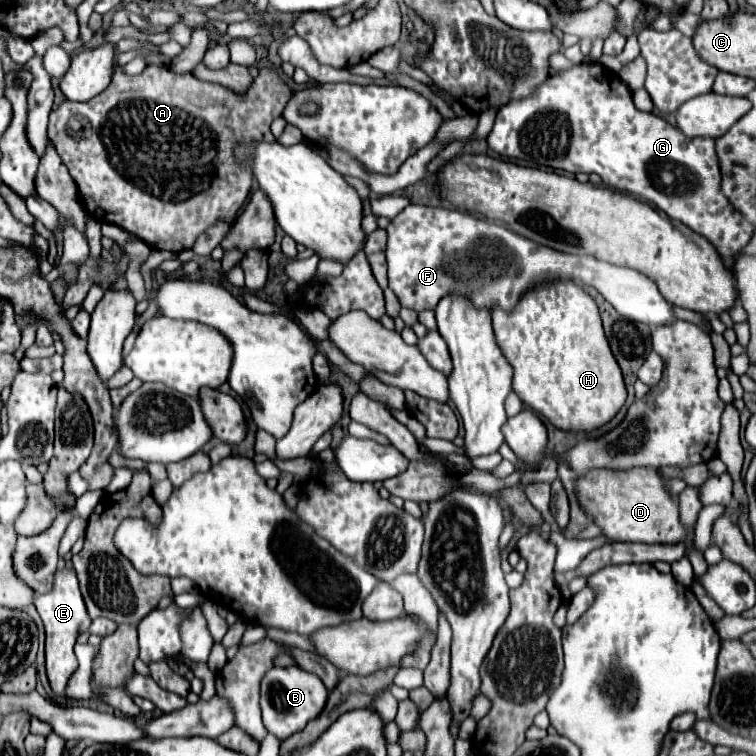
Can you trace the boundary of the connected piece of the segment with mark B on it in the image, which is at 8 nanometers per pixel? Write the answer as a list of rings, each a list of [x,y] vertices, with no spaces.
[[[299,666],[291,668],[271,668],[263,682],[261,682],[261,712],[263,712],[263,724],[267,732],[277,736],[279,740],[287,740],[291,734],[301,732],[305,724],[321,714],[327,702],[327,688],[323,682],[311,674],[305,672]]]

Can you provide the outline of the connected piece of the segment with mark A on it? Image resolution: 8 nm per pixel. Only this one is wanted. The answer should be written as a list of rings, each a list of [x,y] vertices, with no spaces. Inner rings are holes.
[[[149,64],[141,74],[137,76],[129,76],[123,72],[121,66],[115,68],[113,74],[113,82],[109,84],[109,88],[105,88],[101,94],[97,94],[95,98],[91,98],[89,102],[71,102],[65,100],[59,108],[55,108],[49,116],[49,138],[57,150],[57,154],[61,156],[63,164],[69,168],[69,174],[73,176],[73,180],[77,182],[79,188],[79,200],[83,204],[83,208],[97,218],[99,222],[111,222],[135,236],[139,236],[143,242],[147,242],[151,248],[159,248],[159,250],[169,250],[173,254],[179,254],[183,250],[189,250],[193,246],[193,242],[197,240],[199,234],[203,234],[215,220],[223,218],[227,222],[235,220],[237,210],[243,206],[249,190],[251,190],[251,182],[253,182],[253,172],[251,172],[251,158],[245,162],[237,162],[235,158],[235,146],[237,144],[249,144],[249,142],[265,142],[265,140],[275,140],[275,136],[271,134],[271,122],[275,118],[279,118],[283,114],[283,108],[287,106],[289,98],[291,98],[291,88],[283,82],[283,78],[279,74],[275,74],[273,68],[263,68],[257,76],[257,80],[253,80],[251,88],[249,88],[249,98],[237,96],[233,90],[223,88],[221,84],[211,84],[211,82],[203,82],[199,78],[195,78],[191,72],[185,74],[177,74],[173,70],[169,70],[167,66],[155,66]]]

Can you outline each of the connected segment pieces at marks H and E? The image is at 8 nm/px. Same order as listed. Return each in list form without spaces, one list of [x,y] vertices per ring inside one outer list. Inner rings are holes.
[[[563,280],[537,286],[519,300],[513,312],[505,312],[501,308],[493,310],[493,330],[501,354],[513,368],[513,392],[521,398],[523,404],[555,424],[555,428],[575,434],[591,432],[607,424],[625,404],[625,382],[621,380],[621,368],[611,354],[609,342],[605,340],[597,304],[575,282]]]
[[[59,570],[55,574],[55,582],[53,582],[53,590],[49,594],[37,596],[35,600],[35,608],[43,620],[45,626],[45,664],[47,664],[47,678],[51,684],[51,690],[55,696],[61,696],[65,692],[67,680],[71,678],[71,674],[77,670],[77,658],[73,654],[73,646],[77,642],[77,636],[81,632],[87,632],[91,626],[91,618],[87,614],[83,596],[79,592],[79,582],[77,576],[73,574],[73,570]]]

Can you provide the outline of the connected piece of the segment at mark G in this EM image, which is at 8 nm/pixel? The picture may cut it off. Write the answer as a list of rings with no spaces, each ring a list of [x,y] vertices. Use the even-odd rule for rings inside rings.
[[[579,64],[573,70],[563,70],[551,76],[533,96],[525,100],[513,100],[497,112],[495,126],[487,136],[489,148],[501,156],[529,160],[547,168],[565,172],[599,174],[609,188],[637,196],[657,208],[669,218],[683,222],[693,232],[705,236],[721,258],[737,254],[745,248],[755,232],[753,224],[737,212],[729,198],[721,192],[721,168],[715,152],[713,138],[687,138],[677,126],[671,126],[653,112],[641,112],[631,100],[631,90],[619,80],[615,72],[601,68],[599,64]]]

